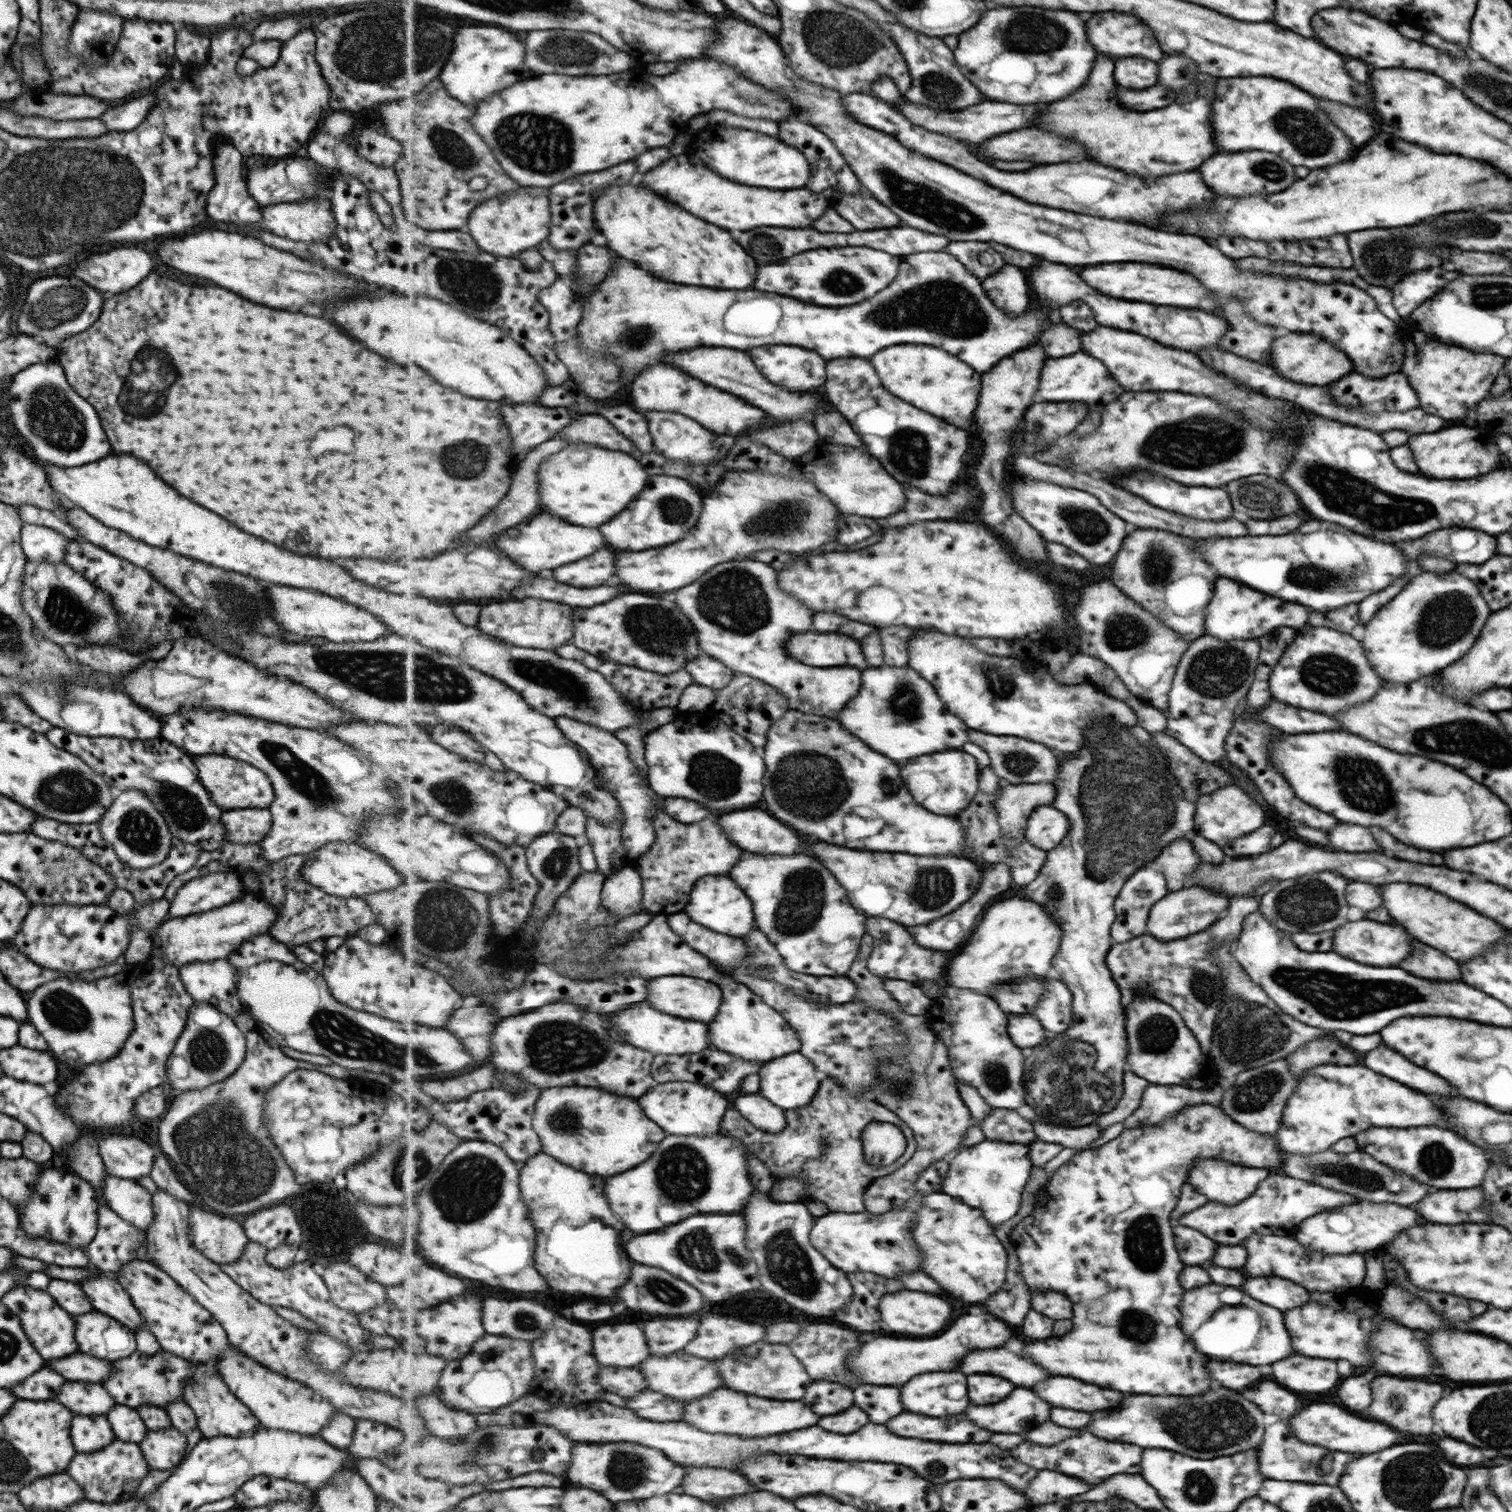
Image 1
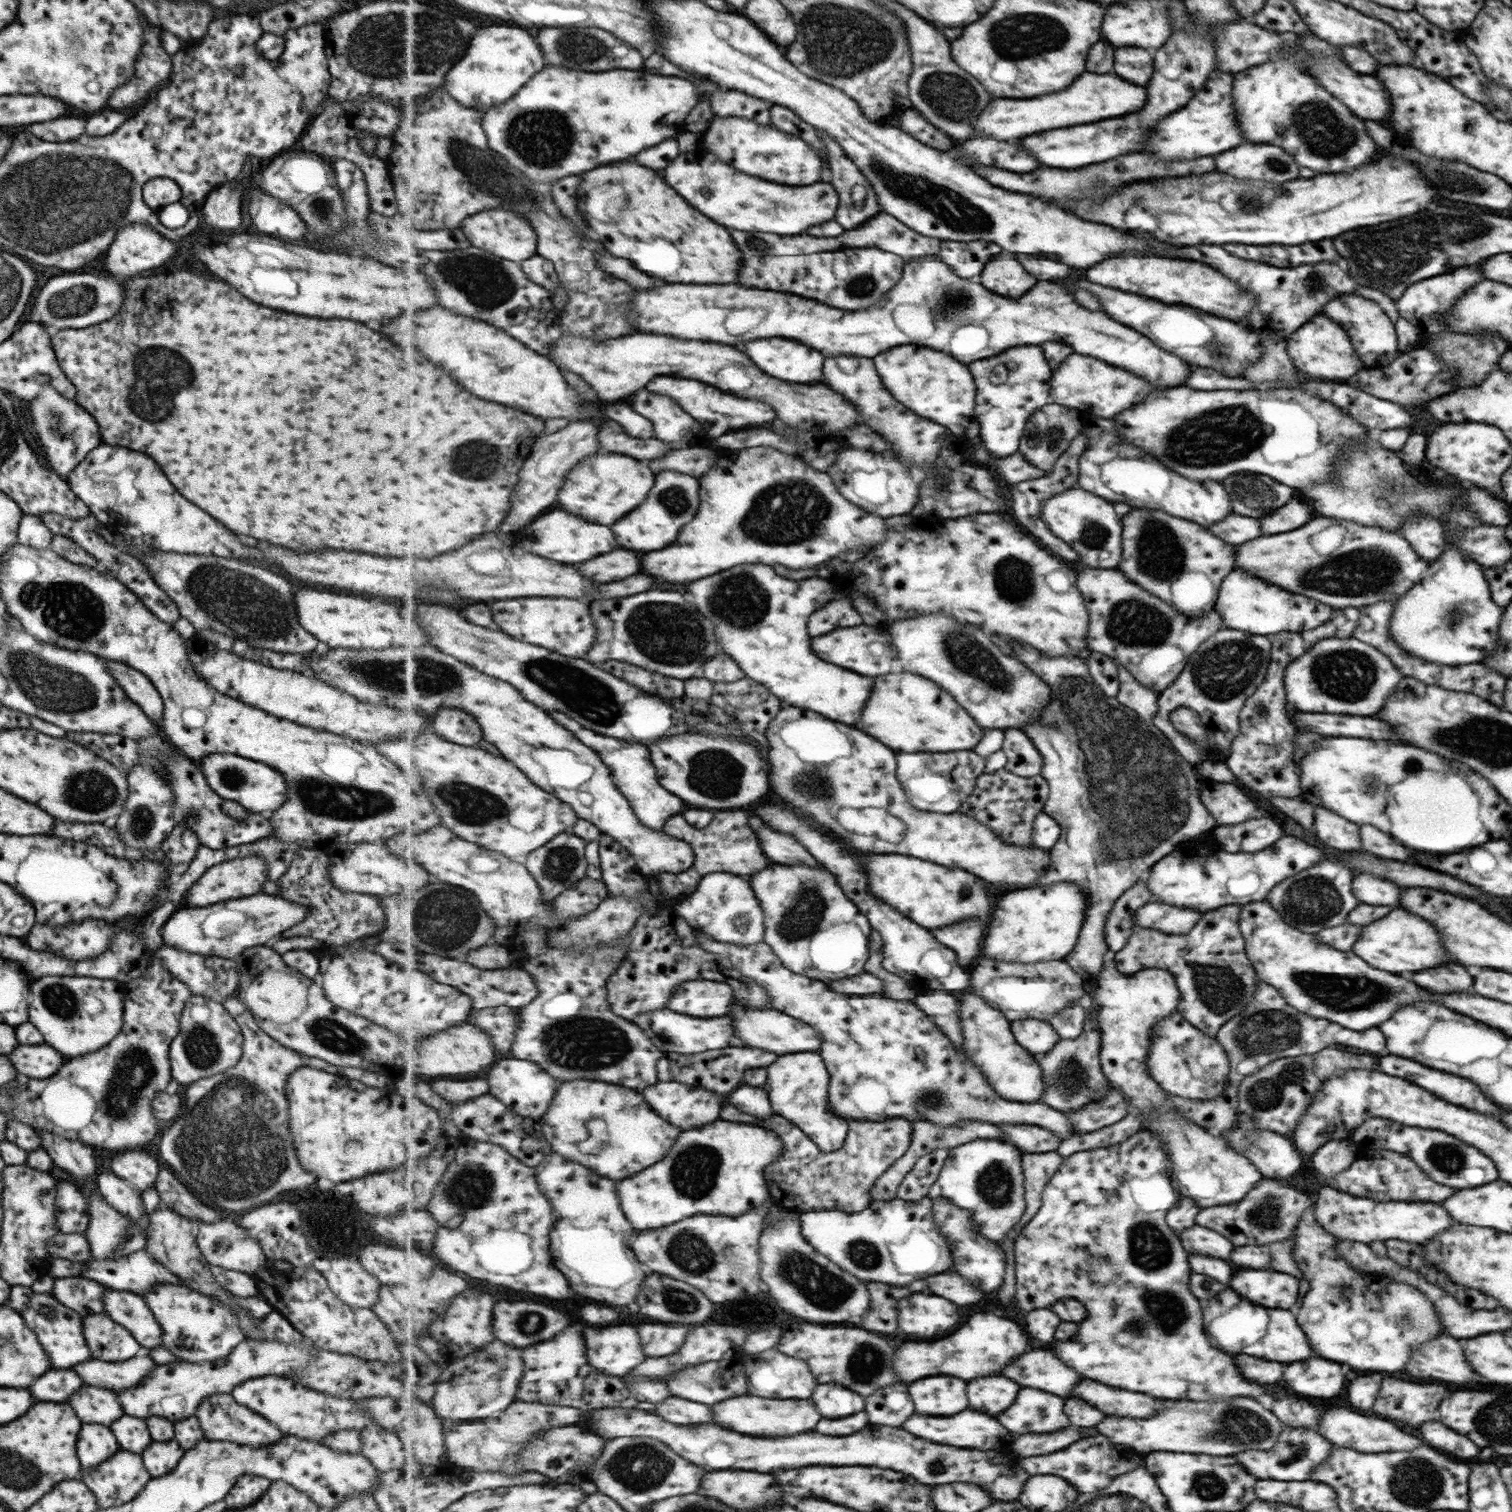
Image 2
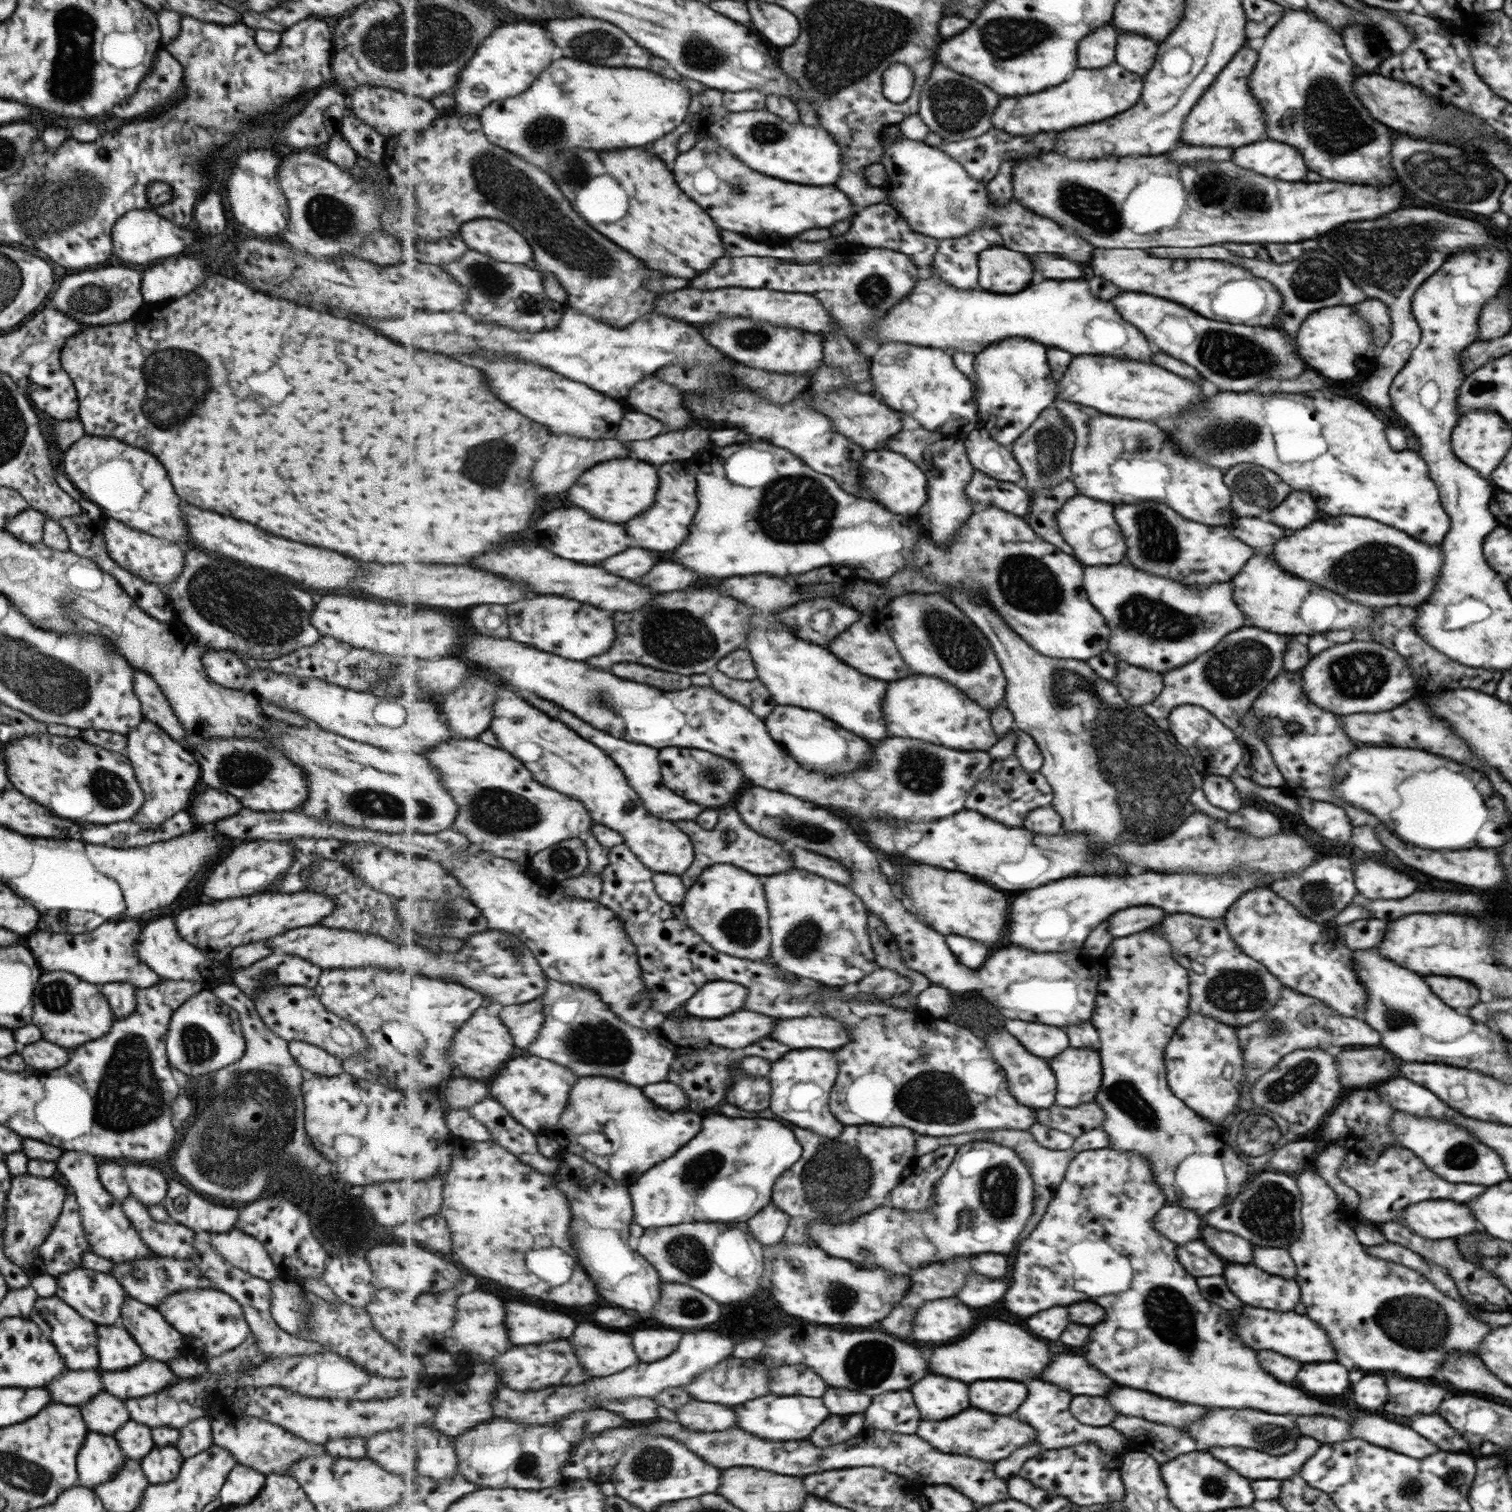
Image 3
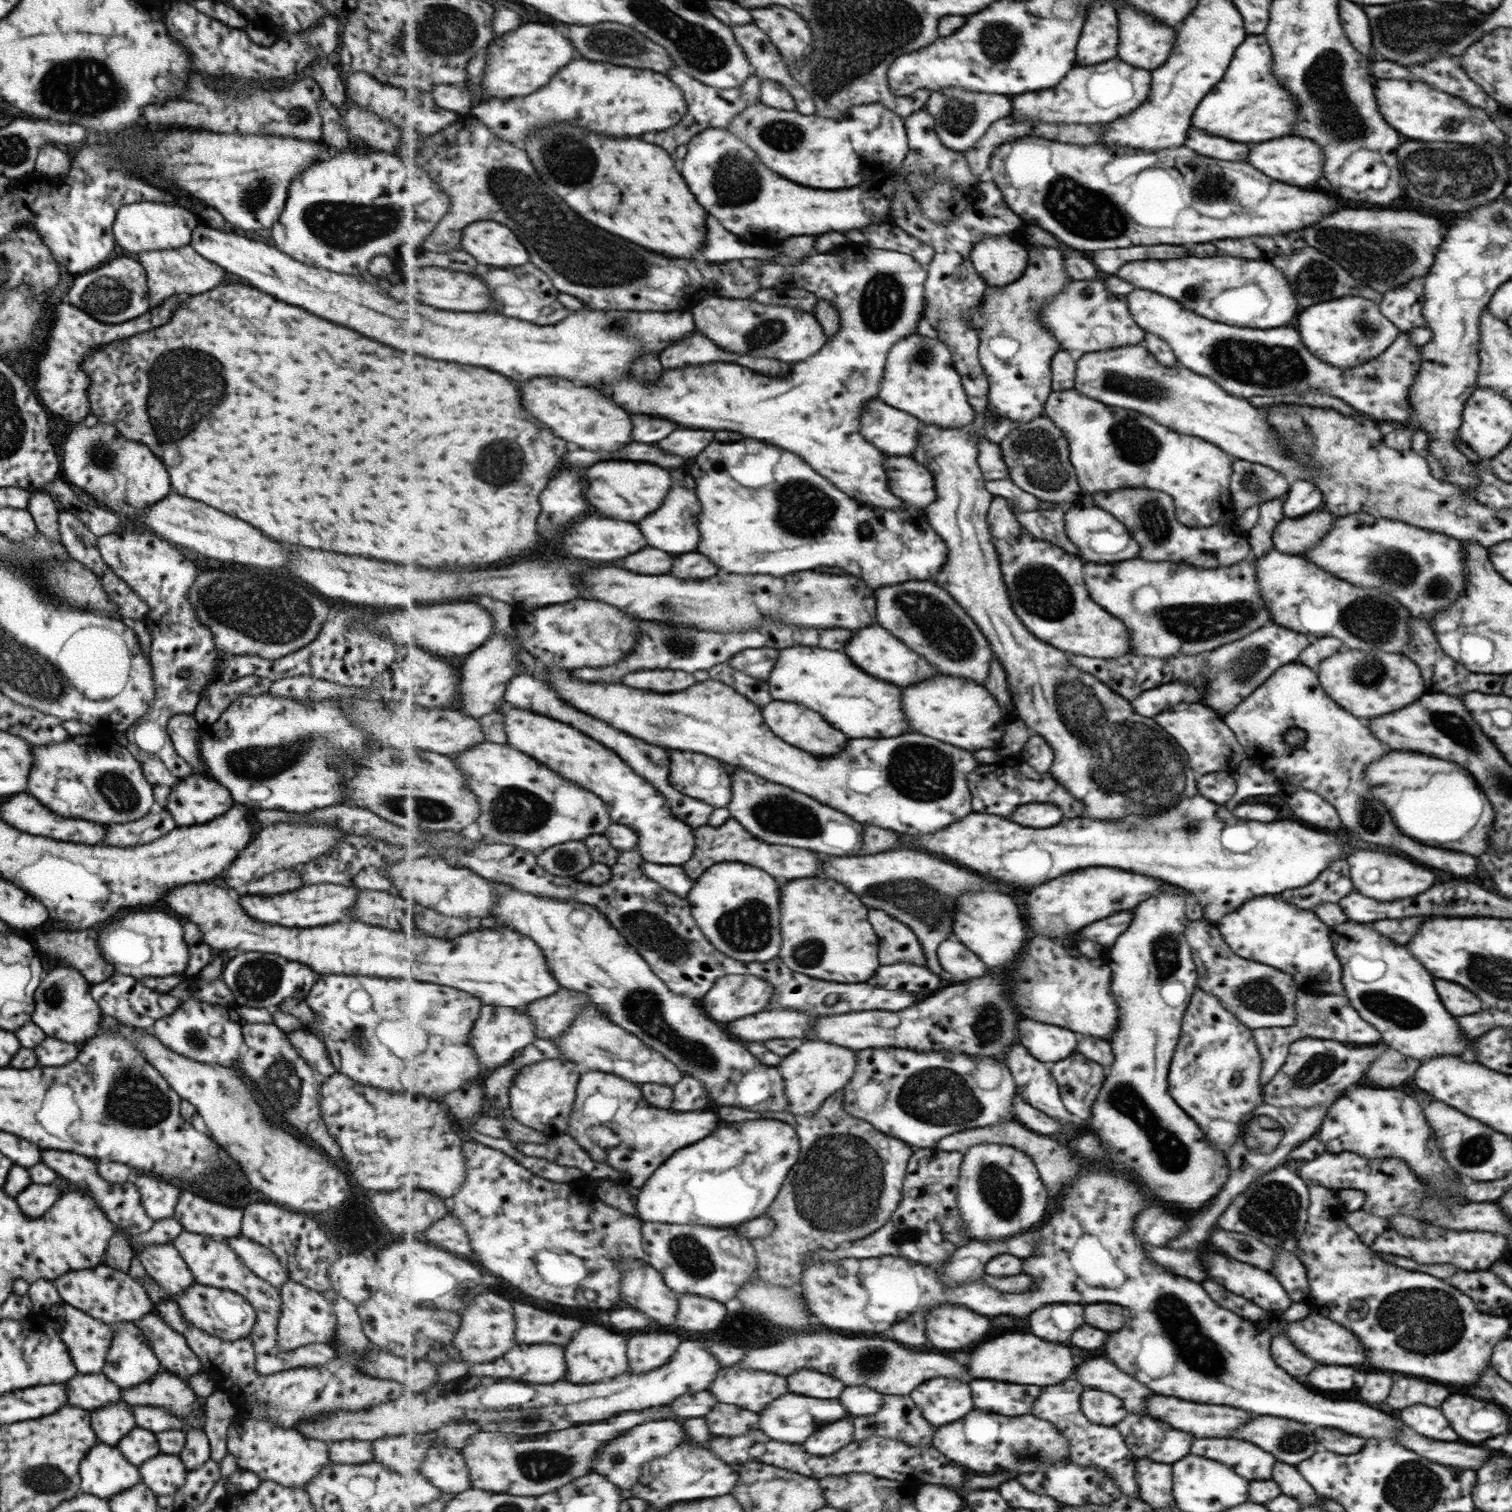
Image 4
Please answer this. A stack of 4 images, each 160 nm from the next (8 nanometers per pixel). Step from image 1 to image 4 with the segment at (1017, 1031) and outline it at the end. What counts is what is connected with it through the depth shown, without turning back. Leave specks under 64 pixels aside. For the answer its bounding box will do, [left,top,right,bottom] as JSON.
[1018,1018,1078,1065]

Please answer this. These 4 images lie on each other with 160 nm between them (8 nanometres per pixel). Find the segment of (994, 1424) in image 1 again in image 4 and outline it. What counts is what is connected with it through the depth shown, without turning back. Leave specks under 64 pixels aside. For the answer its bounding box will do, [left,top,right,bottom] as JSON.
[1033,1380,1142,1501]

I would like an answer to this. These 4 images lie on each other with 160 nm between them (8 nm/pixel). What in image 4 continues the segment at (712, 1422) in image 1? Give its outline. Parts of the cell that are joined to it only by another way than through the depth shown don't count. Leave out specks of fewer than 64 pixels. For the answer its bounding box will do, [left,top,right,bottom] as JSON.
[761,1394,855,1444]

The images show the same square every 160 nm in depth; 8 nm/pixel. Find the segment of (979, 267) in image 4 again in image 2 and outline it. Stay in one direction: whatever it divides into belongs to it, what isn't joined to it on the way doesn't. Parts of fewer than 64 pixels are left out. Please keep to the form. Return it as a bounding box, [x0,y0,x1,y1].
[978,256,1037,298]

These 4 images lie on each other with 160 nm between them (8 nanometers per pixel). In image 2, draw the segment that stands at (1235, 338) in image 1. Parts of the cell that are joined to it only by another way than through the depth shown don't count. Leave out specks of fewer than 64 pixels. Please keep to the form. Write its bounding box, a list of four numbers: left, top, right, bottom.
[1176,246,1400,390]

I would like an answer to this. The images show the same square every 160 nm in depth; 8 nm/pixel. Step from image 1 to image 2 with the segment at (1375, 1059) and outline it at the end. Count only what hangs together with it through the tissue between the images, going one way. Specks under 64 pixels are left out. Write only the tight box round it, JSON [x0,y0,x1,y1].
[1379,1056,1503,1114]

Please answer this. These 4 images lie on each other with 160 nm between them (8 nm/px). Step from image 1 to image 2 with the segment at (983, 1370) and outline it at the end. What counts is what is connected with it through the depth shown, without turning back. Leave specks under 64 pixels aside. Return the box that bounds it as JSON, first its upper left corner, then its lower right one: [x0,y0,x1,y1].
[1003,1350,1081,1398]

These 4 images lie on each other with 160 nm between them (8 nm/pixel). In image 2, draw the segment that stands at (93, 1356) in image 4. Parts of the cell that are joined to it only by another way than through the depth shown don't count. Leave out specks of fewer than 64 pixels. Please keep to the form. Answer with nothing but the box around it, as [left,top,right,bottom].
[20,1293,91,1368]

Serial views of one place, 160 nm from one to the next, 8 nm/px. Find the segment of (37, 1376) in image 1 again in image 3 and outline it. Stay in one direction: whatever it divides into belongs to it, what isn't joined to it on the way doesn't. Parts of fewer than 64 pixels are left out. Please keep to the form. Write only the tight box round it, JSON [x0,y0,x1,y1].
[47,1370,101,1404]

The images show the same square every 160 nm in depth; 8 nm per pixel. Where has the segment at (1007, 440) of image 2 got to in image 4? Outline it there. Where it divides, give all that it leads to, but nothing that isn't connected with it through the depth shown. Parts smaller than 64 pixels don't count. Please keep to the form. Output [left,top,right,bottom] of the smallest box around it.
[979,248,1069,425]

